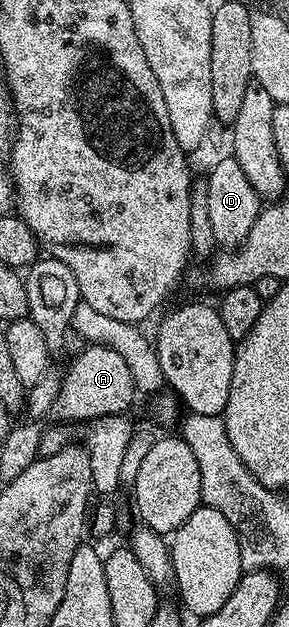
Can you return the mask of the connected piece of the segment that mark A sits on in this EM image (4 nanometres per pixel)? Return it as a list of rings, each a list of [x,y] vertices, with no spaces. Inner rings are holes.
[[[86,344],[84,348],[63,373],[59,395],[55,395],[52,416],[61,423],[90,423],[101,416],[124,414],[135,398],[133,372],[119,351],[106,345]]]

